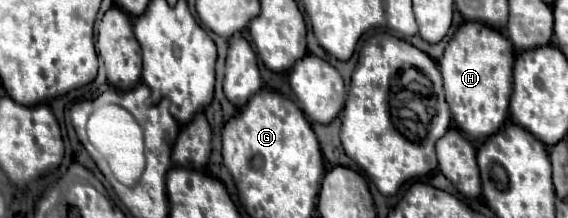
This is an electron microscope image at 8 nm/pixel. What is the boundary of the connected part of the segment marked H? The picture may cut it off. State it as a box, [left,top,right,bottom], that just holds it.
[439,22,515,140]

